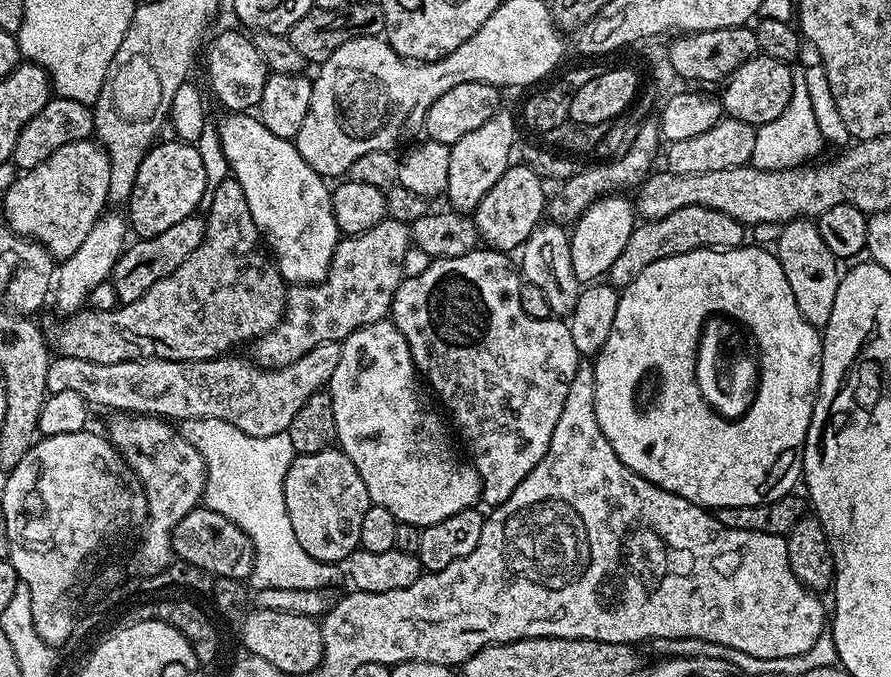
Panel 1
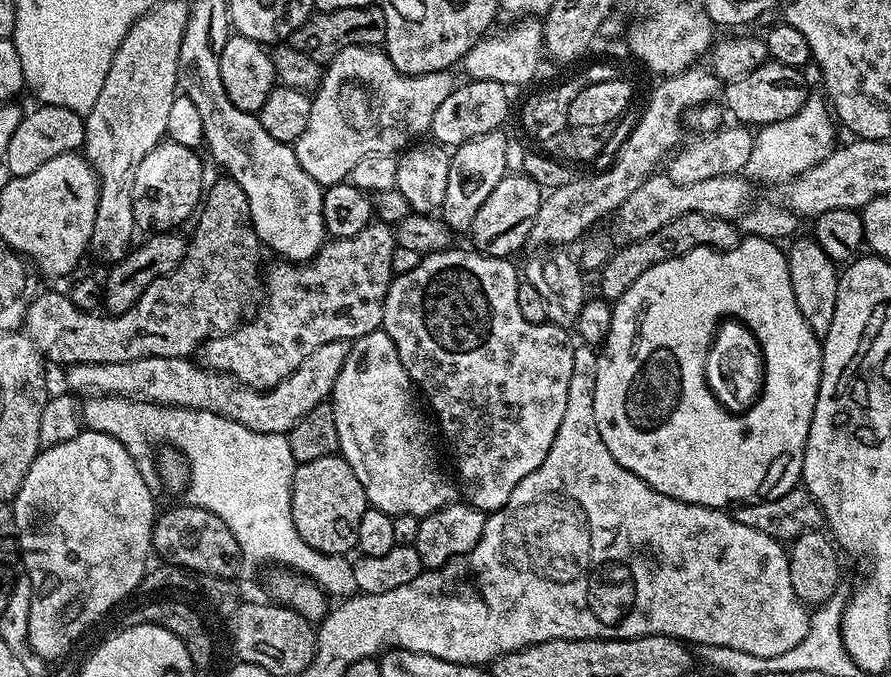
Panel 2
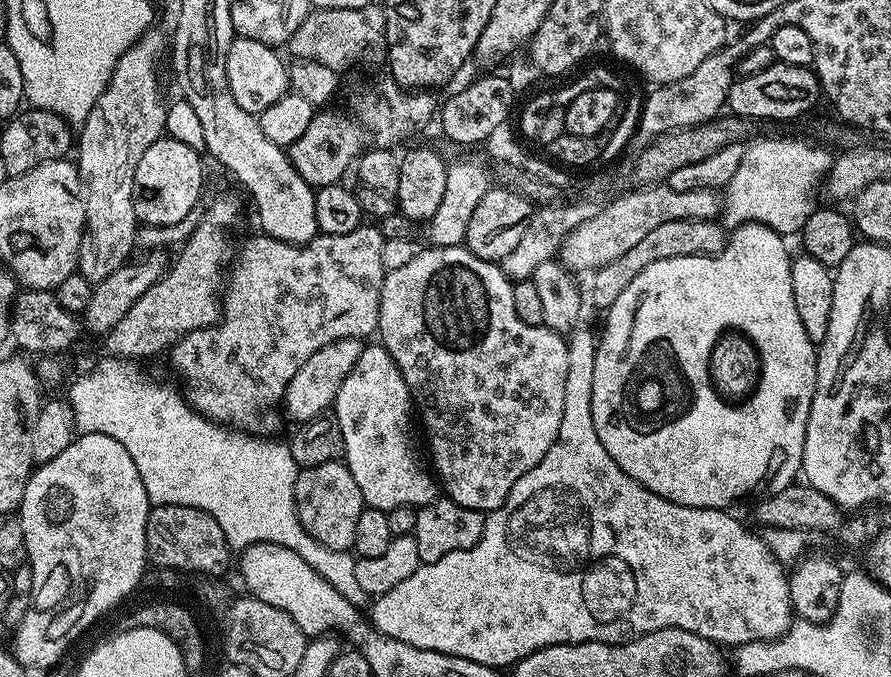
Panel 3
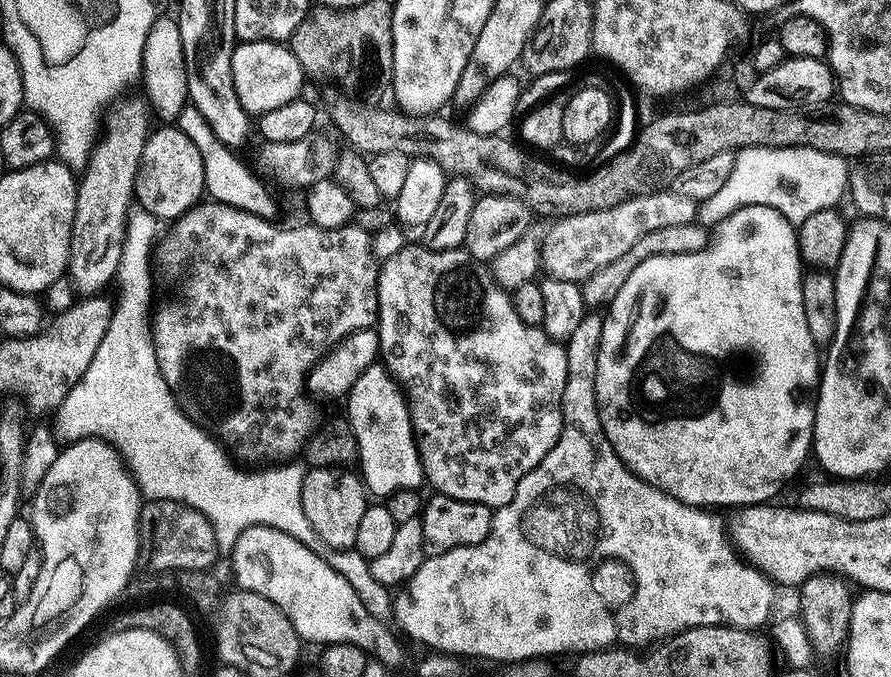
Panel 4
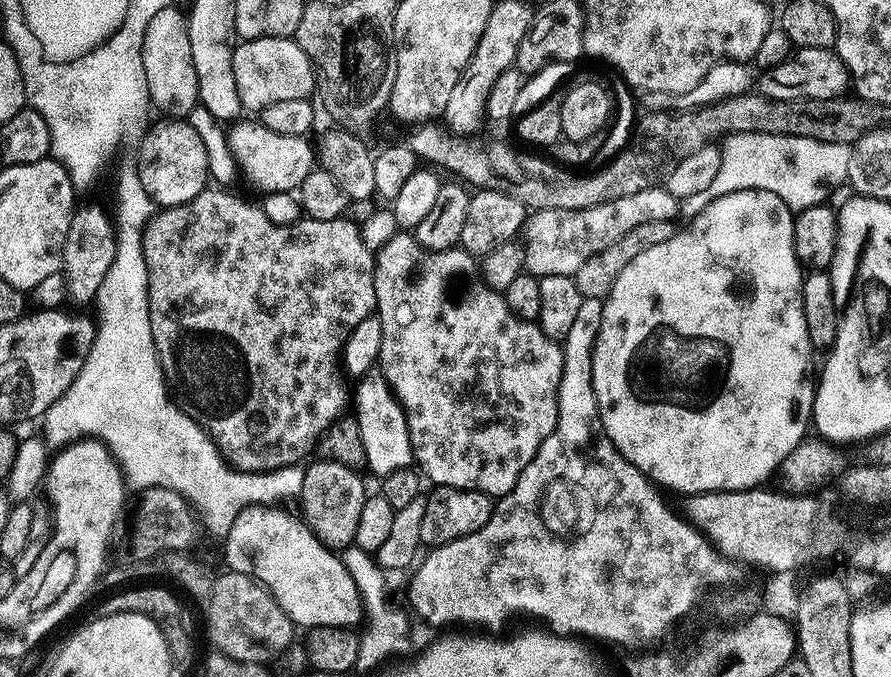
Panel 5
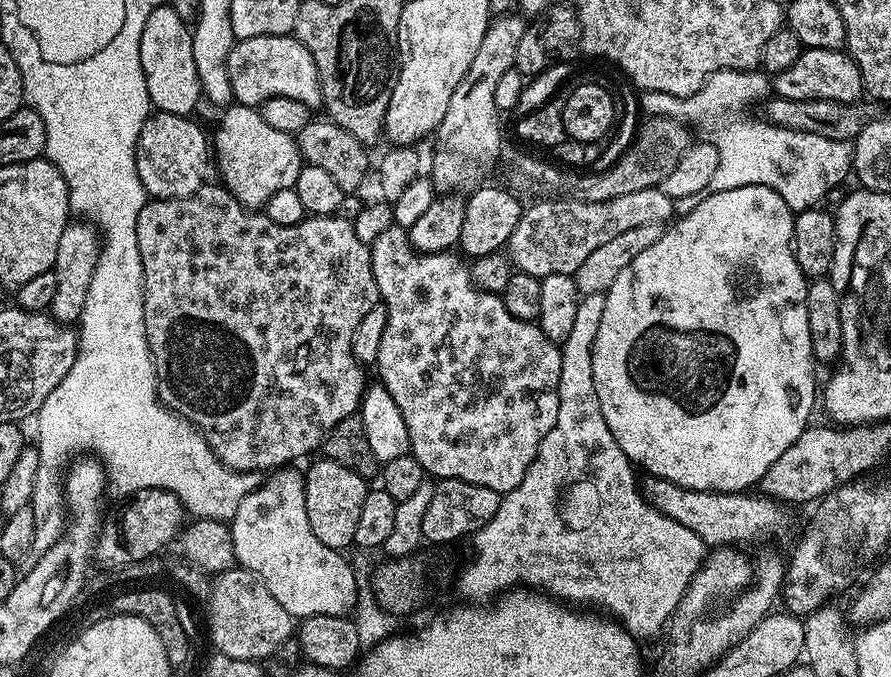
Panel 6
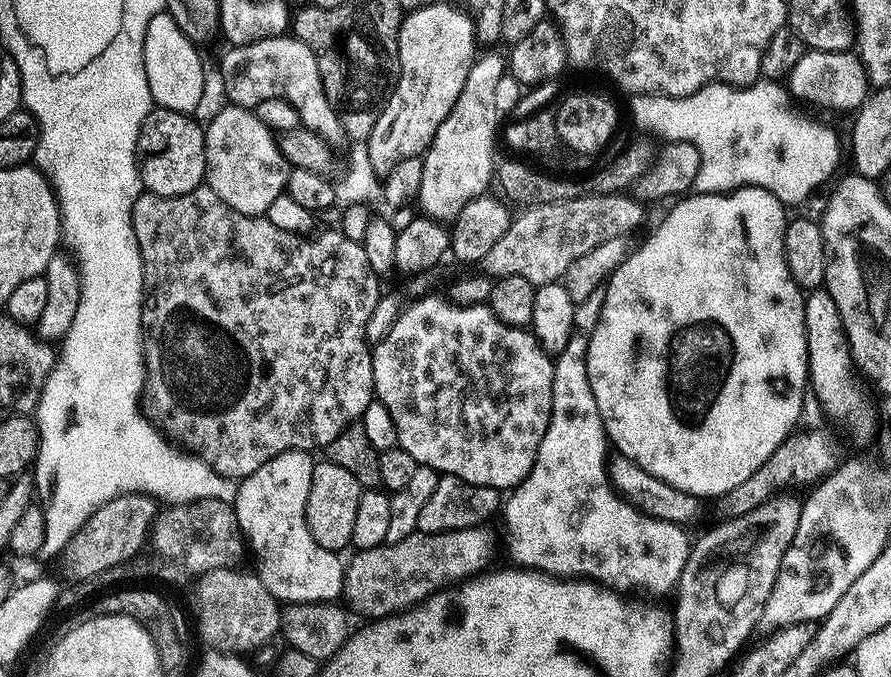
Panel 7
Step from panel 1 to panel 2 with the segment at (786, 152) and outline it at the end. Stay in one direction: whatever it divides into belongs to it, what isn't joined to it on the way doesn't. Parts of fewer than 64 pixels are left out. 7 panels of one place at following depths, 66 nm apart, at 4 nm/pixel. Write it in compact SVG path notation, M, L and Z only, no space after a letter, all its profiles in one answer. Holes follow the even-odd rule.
M816 90L809 91L806 102L798 114L790 118L763 125L753 137L754 148L750 152L749 161L744 167L745 175L758 184L773 184L773 186L792 180L804 173L810 166L824 161L836 147L836 127L830 106L825 95L821 96Z

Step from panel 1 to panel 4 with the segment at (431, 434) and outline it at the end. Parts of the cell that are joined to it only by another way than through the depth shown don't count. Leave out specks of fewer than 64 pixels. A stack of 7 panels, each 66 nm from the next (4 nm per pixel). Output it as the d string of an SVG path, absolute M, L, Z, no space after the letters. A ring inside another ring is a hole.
M372 363L358 377L353 388L348 392L346 403L348 403L346 419L356 439L356 455L358 465L360 464L358 472L363 479L365 489L376 498L391 498L400 492L419 489L419 484L425 483L424 467L420 461L420 451L416 449L416 438L412 431L412 416L408 413L408 401L400 385L390 375L383 363Z

